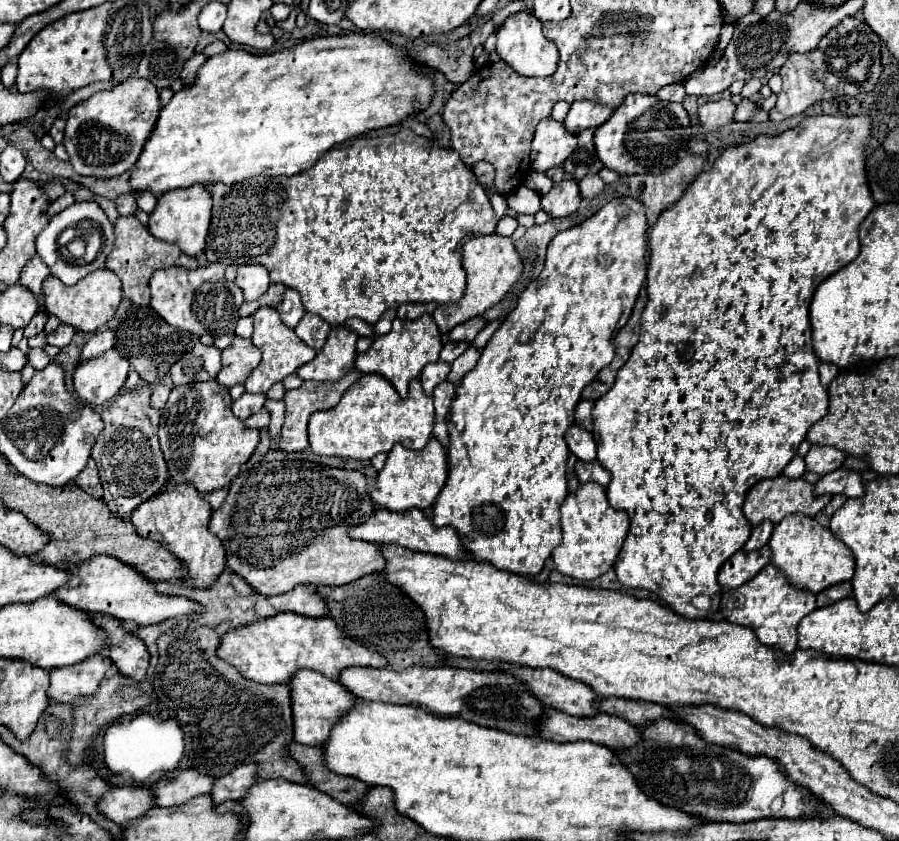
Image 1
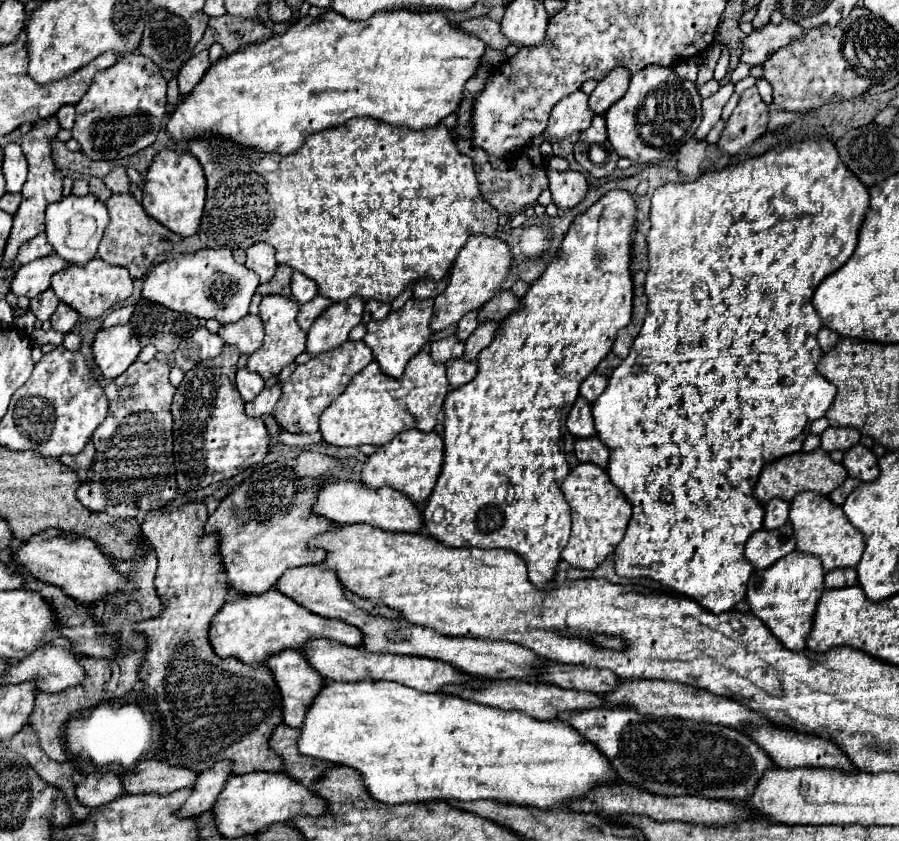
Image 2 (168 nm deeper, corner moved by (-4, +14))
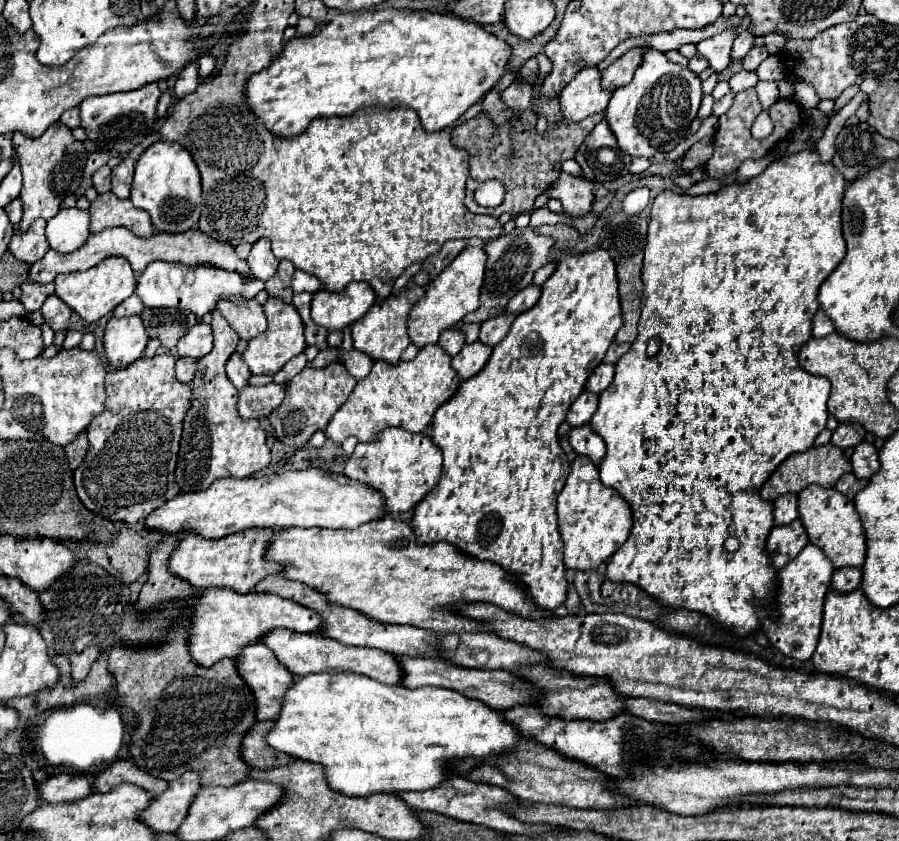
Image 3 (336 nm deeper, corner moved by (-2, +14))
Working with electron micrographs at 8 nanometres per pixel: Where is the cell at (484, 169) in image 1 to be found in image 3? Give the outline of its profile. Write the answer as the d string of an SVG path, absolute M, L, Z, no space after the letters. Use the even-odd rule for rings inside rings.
M596 113L594 117L586 117L584 121L560 121L548 125L544 133L538 133L536 129L526 129L520 121L516 121L518 129L518 143L512 141L512 127L506 123L500 127L490 125L488 119L472 119L466 121L464 125L452 129L452 141L466 149L470 155L470 177L466 181L466 199L464 205L472 213L482 213L482 215L494 215L496 219L504 213L516 217L520 213L526 213L532 209L534 199L544 193L562 173L562 163L568 159L574 159L578 147L584 143L584 139L590 135L594 125L598 125L604 119L604 113ZM512 141L512 143L510 143ZM488 179L500 179L506 187L506 199L500 207L488 209L480 207L474 201L474 191L482 181Z

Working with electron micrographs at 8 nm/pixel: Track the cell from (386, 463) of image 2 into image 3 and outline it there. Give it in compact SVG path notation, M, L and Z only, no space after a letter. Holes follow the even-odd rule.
M390 427L368 443L358 443L344 465L344 475L356 479L384 497L388 513L414 509L426 493L438 483L442 471L442 453L426 435L410 433L402 427Z

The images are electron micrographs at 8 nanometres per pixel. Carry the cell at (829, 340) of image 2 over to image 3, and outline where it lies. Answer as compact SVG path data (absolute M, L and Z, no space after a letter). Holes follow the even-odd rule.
M818 309L818 313L814 315L814 321L812 323L814 323L812 325L812 335L814 337L826 337L826 335L834 333L834 325L832 325L830 317L822 309Z

